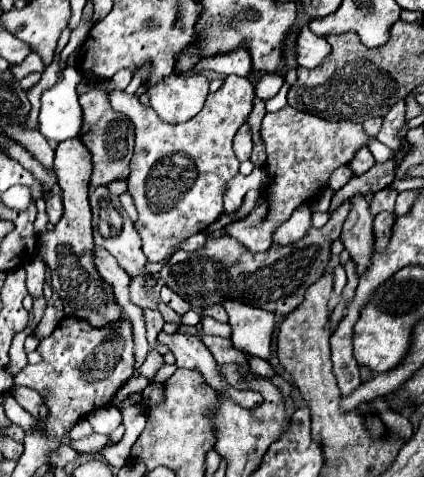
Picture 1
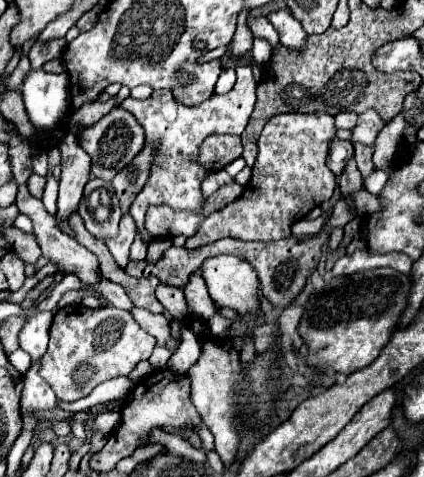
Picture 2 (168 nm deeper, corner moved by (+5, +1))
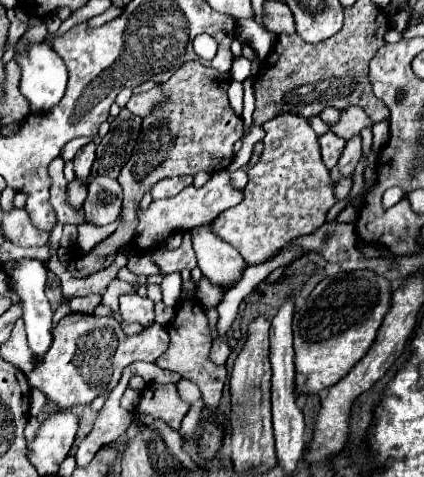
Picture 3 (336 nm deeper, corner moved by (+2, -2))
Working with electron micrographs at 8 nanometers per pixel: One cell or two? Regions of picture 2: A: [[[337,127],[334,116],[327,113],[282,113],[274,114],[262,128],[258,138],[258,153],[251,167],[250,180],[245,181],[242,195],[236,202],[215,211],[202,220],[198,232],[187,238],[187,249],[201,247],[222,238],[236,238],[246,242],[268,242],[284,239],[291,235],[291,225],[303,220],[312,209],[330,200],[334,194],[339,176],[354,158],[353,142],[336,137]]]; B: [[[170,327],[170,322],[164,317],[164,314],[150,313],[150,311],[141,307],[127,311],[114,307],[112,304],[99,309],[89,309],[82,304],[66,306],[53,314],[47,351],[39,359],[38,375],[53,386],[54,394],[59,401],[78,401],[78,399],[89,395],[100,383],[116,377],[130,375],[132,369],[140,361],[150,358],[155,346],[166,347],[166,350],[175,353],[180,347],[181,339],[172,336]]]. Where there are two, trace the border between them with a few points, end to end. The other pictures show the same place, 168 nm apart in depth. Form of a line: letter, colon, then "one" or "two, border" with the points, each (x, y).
A: two, border (336, 138), (329, 144), (329, 153), (326, 157), (327, 167), (336, 176)
B: two, border (131, 311), (130, 313), (133, 318), (154, 338), (154, 342), (157, 345)

